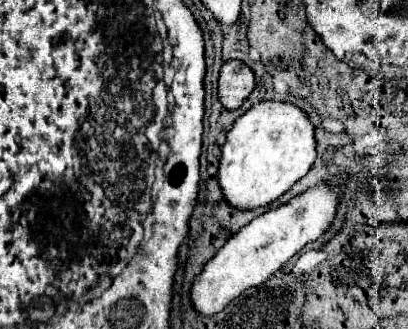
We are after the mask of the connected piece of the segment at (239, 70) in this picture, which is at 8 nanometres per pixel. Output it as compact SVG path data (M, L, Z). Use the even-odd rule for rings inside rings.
M238 59L226 61L220 69L218 79L218 97L226 109L238 109L244 99L254 91L256 77L254 71Z

